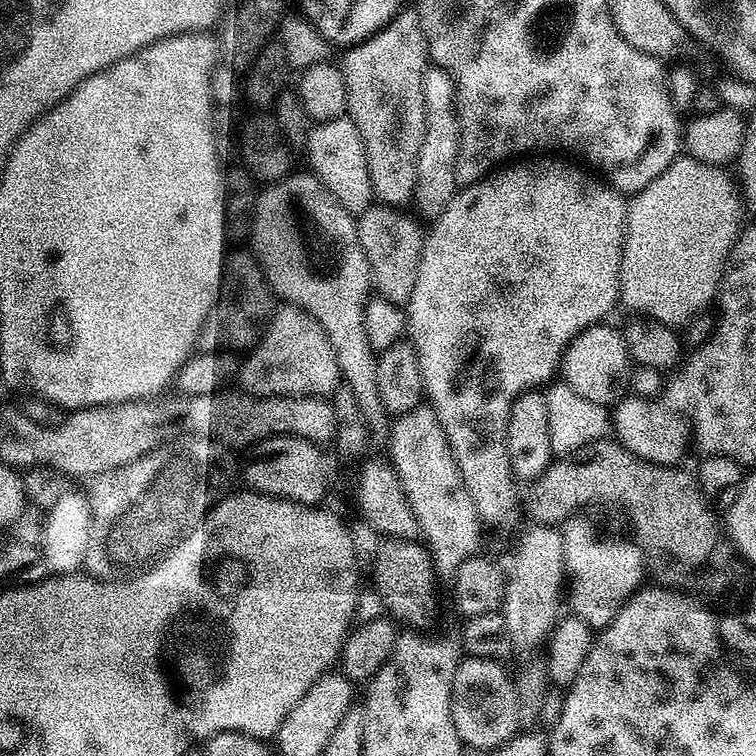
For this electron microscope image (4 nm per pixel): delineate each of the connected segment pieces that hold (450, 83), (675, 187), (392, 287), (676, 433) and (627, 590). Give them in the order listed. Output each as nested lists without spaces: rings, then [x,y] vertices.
[[[429,66],[422,78],[422,98],[426,106],[426,134],[422,138],[422,150],[418,150],[418,178],[412,198],[415,211],[431,222],[446,210],[450,198],[458,191],[456,159],[460,153],[460,123],[456,117],[454,78],[446,70]]]
[[[684,154],[681,155],[676,161],[672,163],[669,168],[666,170],[662,170],[662,174],[658,174],[658,178],[654,178],[654,182],[650,182],[650,186],[646,186],[641,190],[641,192],[635,193],[627,201],[626,207],[628,210],[628,221],[624,223],[624,253],[622,254],[622,262],[620,263],[620,299],[619,303],[621,305],[625,304],[626,307],[632,311],[632,314],[635,314],[637,317],[640,318],[647,318],[650,320],[657,320],[658,322],[662,322],[663,324],[669,326],[681,326],[680,324],[684,324],[687,320],[692,320],[695,318],[696,315],[699,314],[700,311],[703,310],[704,307],[707,306],[708,303],[715,301],[717,299],[719,290],[720,290],[720,282],[724,278],[724,266],[728,263],[728,255],[730,254],[730,250],[734,246],[734,242],[736,241],[736,237],[740,235],[740,229],[742,227],[742,221],[740,221],[740,204],[742,208],[742,196],[741,193],[738,191],[737,185],[734,183],[732,185],[732,180],[730,177],[727,176],[725,169],[723,167],[717,166],[715,164],[703,164],[702,162],[698,162],[697,160],[693,160],[691,156]]]
[[[373,202],[355,217],[358,242],[370,266],[375,295],[401,306],[407,305],[410,294],[414,294],[414,282],[418,279],[418,266],[422,262],[426,235],[425,229],[420,229],[421,221],[415,215],[407,216],[406,213],[388,204]]]
[[[633,394],[625,395],[611,409],[612,432],[615,439],[625,444],[634,454],[638,454],[638,458],[655,464],[676,466],[687,454],[688,439],[693,439],[694,432],[687,419],[684,421],[672,408],[663,408],[660,402],[656,398],[644,399]]]
[[[584,514],[573,515],[562,531],[566,604],[572,607],[571,615],[593,630],[610,626],[620,607],[645,583],[644,551],[635,539],[615,540],[612,536],[599,536]]]

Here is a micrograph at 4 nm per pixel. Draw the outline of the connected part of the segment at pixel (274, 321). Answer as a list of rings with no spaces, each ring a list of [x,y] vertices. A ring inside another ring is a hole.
[[[278,308],[271,313],[260,339],[245,355],[249,356],[243,357],[238,373],[239,387],[253,396],[331,397],[342,377],[326,330],[322,330],[322,326],[301,308]]]

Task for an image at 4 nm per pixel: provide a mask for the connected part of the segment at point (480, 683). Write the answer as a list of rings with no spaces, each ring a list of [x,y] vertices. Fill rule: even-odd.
[[[477,656],[461,659],[452,683],[452,717],[461,745],[495,750],[517,735],[516,685],[504,667],[503,663]]]

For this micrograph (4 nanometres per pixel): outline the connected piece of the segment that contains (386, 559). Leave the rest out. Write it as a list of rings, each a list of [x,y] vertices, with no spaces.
[[[384,538],[372,560],[372,580],[376,593],[382,598],[384,611],[393,621],[412,630],[428,630],[436,620],[440,600],[436,597],[438,577],[432,564],[432,554],[420,540]]]

